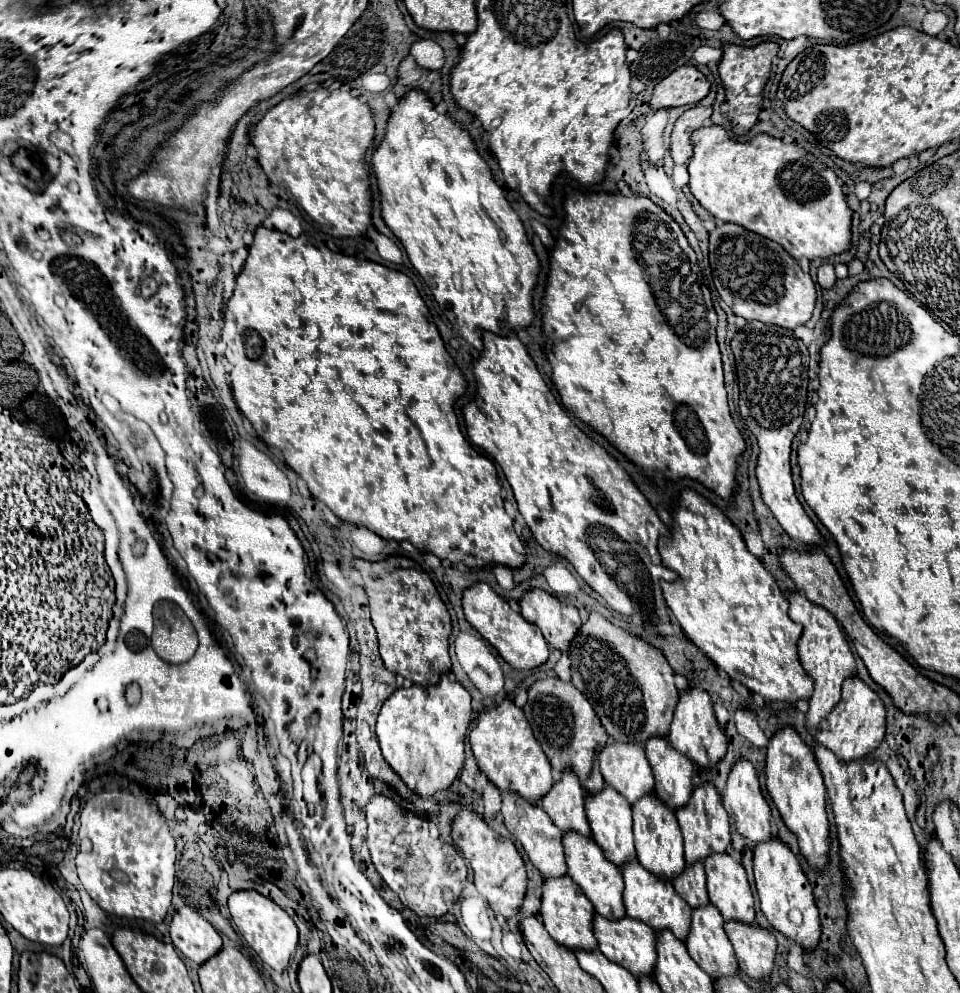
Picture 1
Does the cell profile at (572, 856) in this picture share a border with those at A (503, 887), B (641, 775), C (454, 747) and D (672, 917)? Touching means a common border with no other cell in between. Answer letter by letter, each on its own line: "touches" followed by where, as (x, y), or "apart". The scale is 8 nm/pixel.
A: apart
B: apart
C: apart
D: touches (623, 890)

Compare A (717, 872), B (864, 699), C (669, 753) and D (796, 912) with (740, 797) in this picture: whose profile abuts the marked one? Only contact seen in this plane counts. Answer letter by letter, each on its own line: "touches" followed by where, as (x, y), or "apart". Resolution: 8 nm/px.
A: apart
B: apart
C: apart
D: touches (764, 840)

